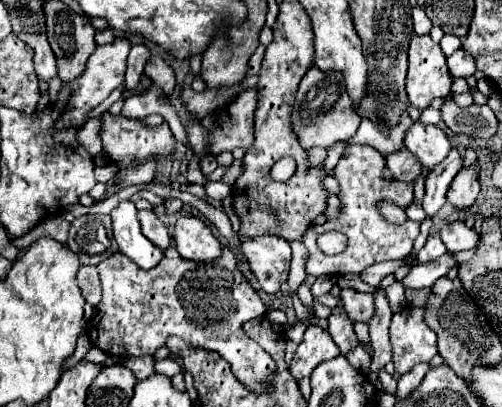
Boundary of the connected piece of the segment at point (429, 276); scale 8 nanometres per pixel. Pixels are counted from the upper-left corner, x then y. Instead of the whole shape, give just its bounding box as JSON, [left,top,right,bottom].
[403,254,459,288]

